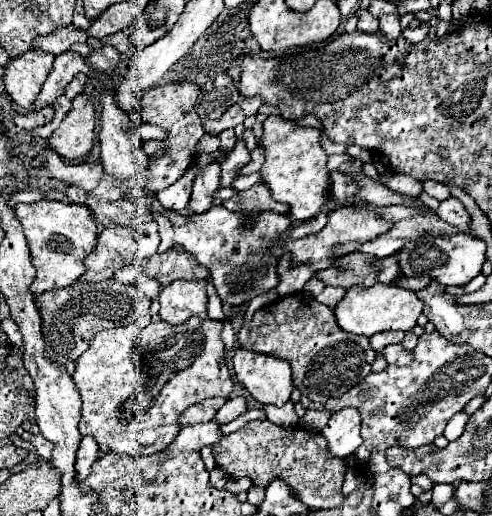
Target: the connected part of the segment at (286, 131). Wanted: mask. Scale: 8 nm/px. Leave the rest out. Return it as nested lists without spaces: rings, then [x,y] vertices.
[[[267,116],[267,120],[263,122],[263,138],[261,138],[261,146],[265,148],[265,164],[261,168],[261,180],[269,186],[273,198],[277,202],[285,202],[289,204],[289,212],[295,220],[309,220],[313,218],[323,204],[329,198],[331,192],[331,174],[327,170],[327,154],[321,146],[321,132],[319,128],[311,128],[311,126],[299,126],[293,120],[285,120],[281,116]]]

